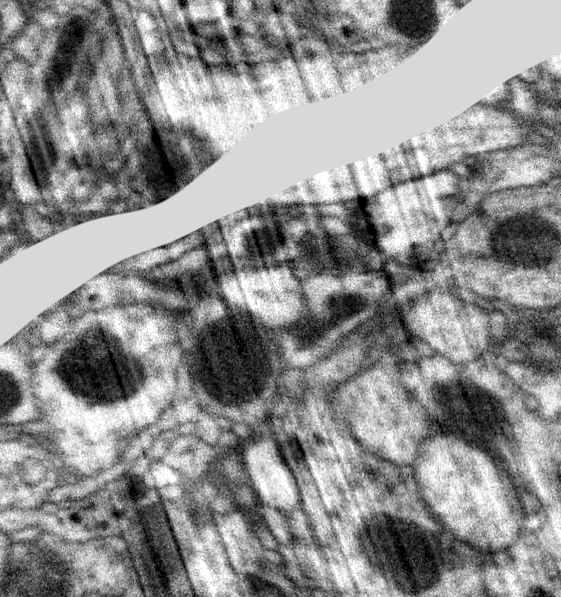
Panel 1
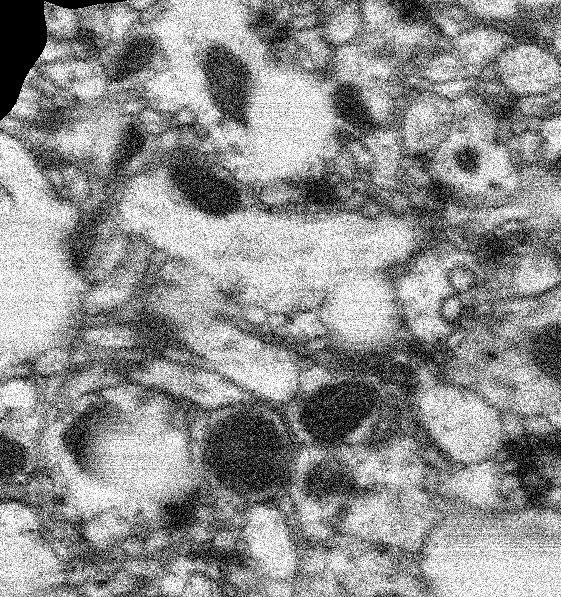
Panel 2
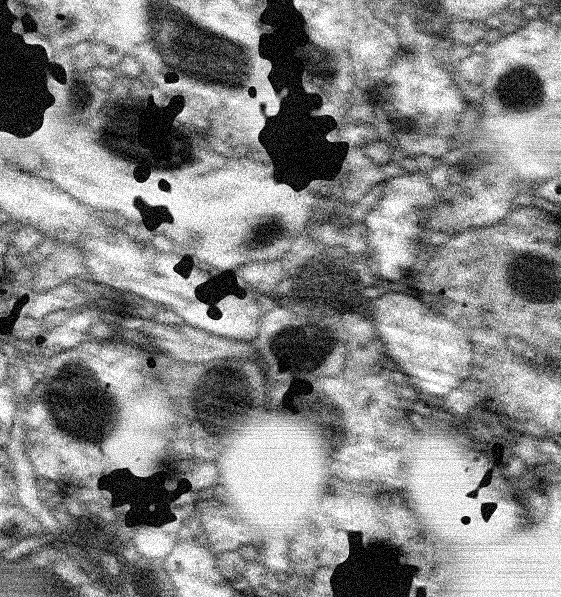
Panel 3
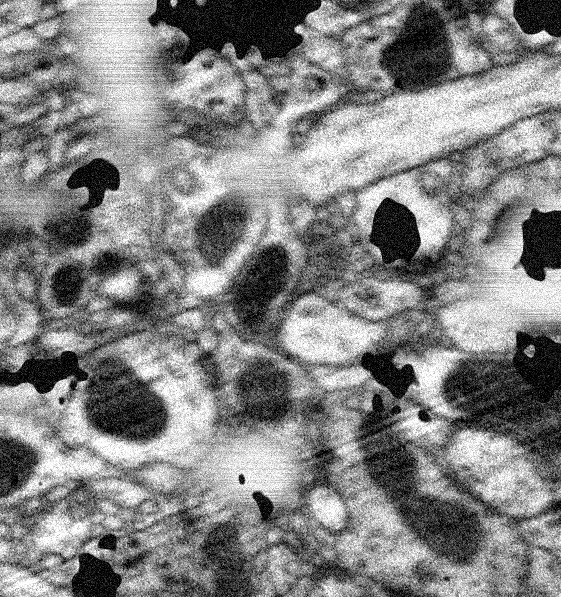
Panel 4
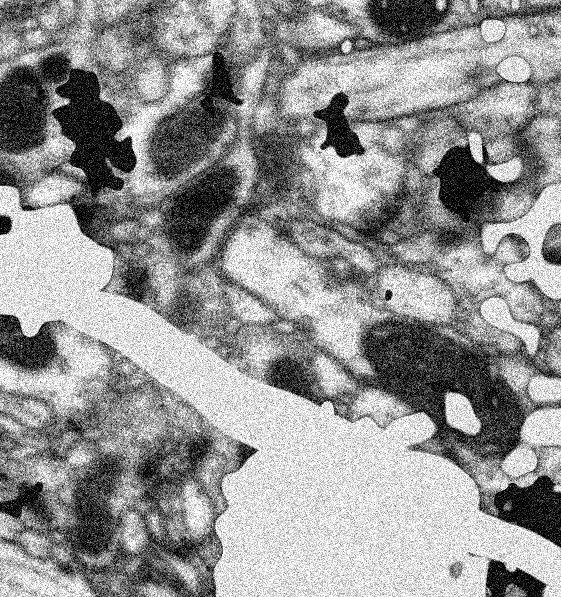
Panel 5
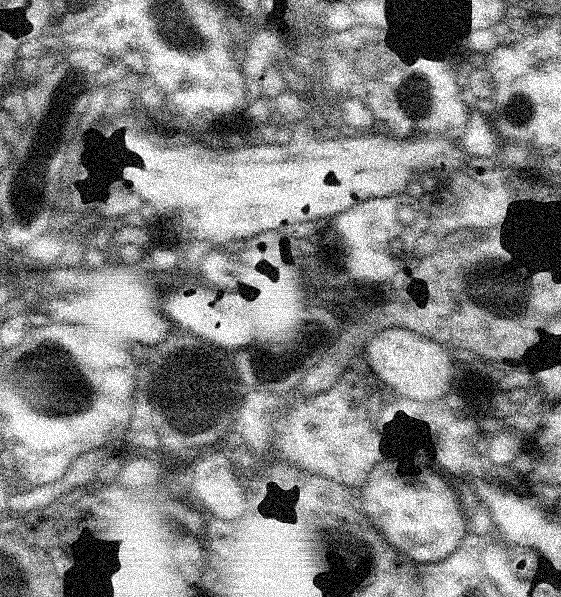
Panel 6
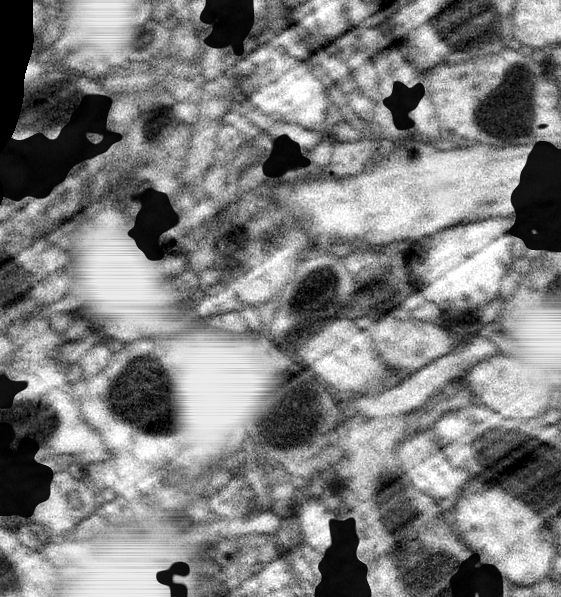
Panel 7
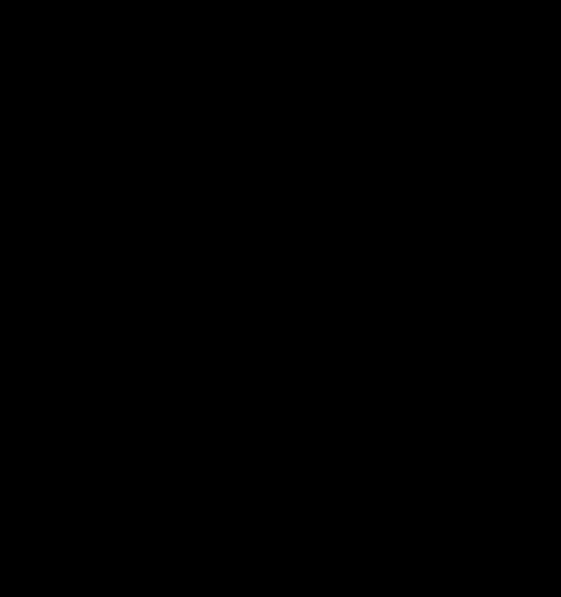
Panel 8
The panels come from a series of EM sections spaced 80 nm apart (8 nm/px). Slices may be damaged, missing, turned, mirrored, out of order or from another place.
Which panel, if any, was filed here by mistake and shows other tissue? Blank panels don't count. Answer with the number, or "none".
none

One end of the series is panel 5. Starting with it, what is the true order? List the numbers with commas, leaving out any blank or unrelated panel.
5, 4, 7, 1, 6, 2, 3

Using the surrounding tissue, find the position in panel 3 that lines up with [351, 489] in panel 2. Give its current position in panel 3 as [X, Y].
[329, 428]

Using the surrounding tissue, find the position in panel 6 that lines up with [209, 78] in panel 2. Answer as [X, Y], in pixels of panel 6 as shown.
[153, 16]

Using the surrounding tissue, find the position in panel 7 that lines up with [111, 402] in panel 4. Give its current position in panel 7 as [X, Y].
[135, 388]

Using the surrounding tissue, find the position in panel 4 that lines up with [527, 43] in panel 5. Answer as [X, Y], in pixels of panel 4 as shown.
[536, 79]

